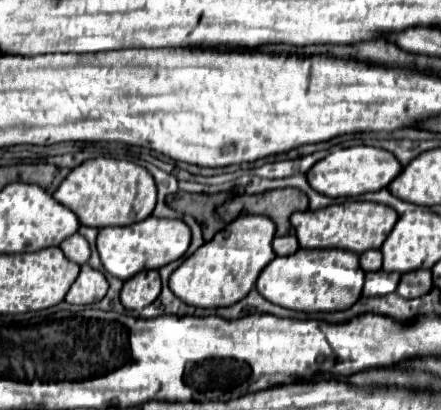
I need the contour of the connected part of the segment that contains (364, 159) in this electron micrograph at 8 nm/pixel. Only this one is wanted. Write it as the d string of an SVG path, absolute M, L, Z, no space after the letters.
M353 146L331 152L323 162L317 162L307 172L307 182L311 182L311 188L319 190L319 194L327 194L331 198L355 198L359 194L385 188L399 172L401 164L391 152L373 146Z

